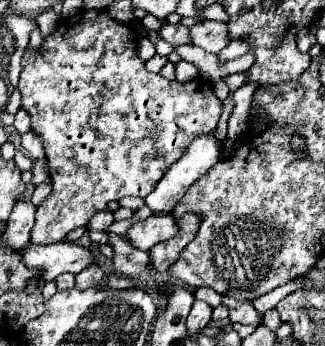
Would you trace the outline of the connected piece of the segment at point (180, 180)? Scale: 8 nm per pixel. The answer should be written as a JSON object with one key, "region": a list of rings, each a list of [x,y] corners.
{"region":[[[214,132],[194,138],[192,144],[186,148],[184,156],[170,166],[170,170],[164,174],[164,178],[156,184],[154,192],[150,192],[150,194],[144,198],[144,200],[146,200],[146,206],[148,206],[152,212],[170,212],[170,210],[180,202],[180,198],[186,194],[186,190],[188,190],[200,176],[208,174],[208,170],[220,160],[220,148],[222,148],[222,142],[214,136]]]}

